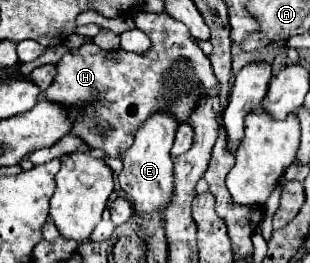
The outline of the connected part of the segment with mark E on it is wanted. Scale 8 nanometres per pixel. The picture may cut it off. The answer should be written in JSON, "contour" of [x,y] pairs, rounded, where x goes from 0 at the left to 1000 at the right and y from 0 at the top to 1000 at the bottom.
{"contour":[[[487,430],[442,490],[429,551],[390,582],[397,650],[384,703],[423,757],[435,802],[526,802],[558,741],[558,605],[545,589],[577,468],[545,430]]]}

